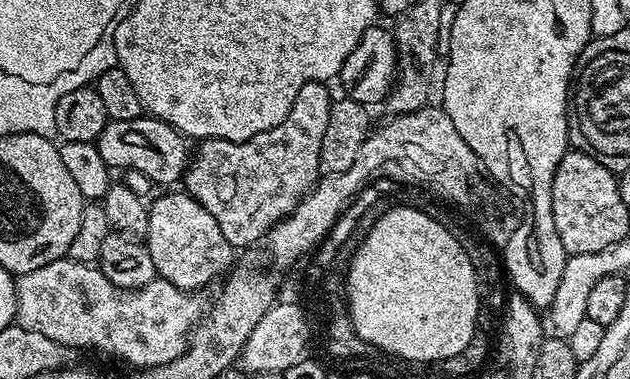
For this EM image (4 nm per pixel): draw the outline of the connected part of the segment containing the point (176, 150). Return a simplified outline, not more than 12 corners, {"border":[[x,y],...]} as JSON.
{"border":[[151,117],[111,120],[96,138],[108,168],[179,184],[189,140]]}

